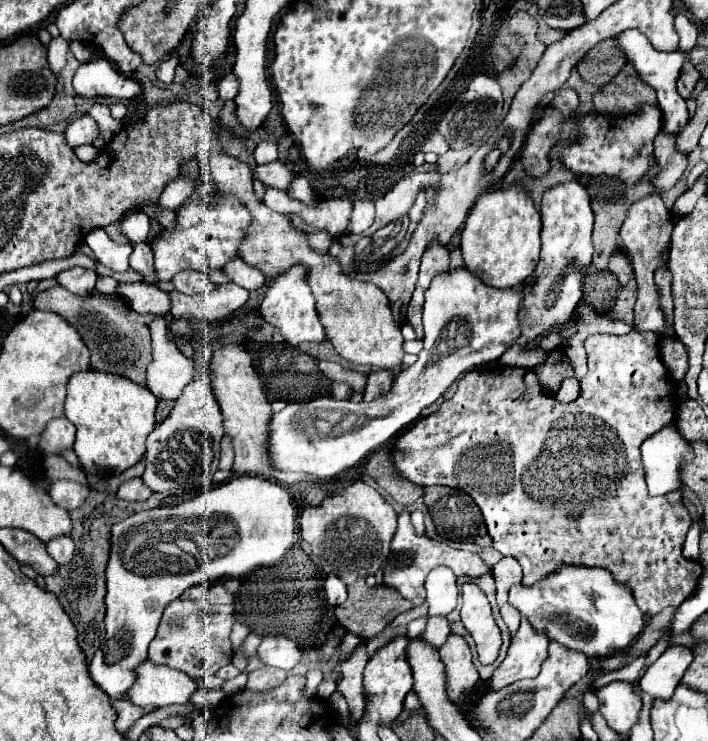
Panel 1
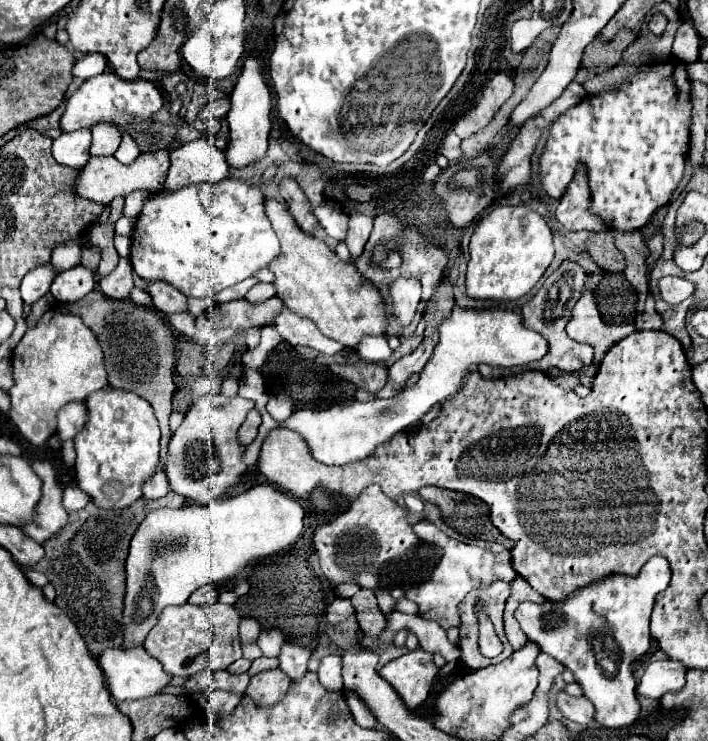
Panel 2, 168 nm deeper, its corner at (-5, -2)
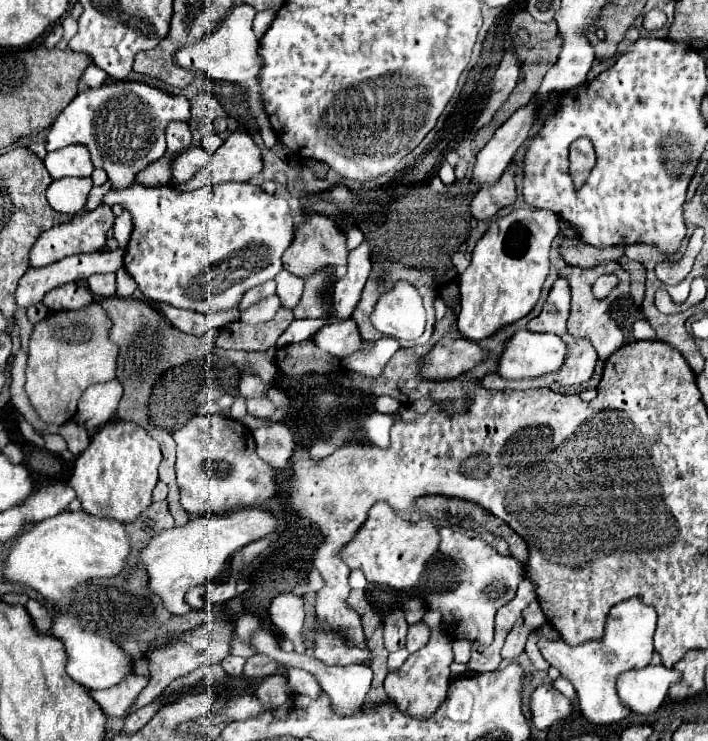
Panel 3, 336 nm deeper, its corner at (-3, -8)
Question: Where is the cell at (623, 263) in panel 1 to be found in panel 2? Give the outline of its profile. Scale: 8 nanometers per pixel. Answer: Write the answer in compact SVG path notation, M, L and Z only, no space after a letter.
M609 230L595 234L589 244L587 252L591 258L605 270L605 272L623 272L625 270L625 258L623 254L615 248L613 234Z

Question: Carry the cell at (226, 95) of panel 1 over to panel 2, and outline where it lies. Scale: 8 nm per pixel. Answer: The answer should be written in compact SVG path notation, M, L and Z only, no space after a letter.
M223 96L219 100L215 100L213 104L205 106L201 112L199 112L199 118L201 120L209 120L209 118L223 118L227 112L229 112L229 96Z

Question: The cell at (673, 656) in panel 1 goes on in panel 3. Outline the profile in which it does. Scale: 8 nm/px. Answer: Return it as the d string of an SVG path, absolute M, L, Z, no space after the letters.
M643 666L617 678L617 694L621 702L635 714L653 714L665 700L669 686L681 678L679 670L659 666Z

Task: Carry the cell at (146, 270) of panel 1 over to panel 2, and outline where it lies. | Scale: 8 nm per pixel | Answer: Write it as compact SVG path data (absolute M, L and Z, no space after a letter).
M159 280L151 282L151 284L147 284L147 292L151 294L155 308L163 314L187 310L185 308L185 296L177 288L171 288L169 284L163 284Z

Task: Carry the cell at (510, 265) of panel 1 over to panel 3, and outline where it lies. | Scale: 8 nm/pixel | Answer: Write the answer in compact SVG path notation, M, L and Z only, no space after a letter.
M523 208L515 210L489 226L485 236L477 242L471 258L471 266L461 274L461 312L459 332L475 342L493 336L497 330L527 316L541 294L541 286L549 274L549 248L553 238L559 234L559 216L551 210Z

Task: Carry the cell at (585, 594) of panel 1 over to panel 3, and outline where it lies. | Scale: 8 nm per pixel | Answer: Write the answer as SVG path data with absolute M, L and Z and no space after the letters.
M629 598L611 608L605 622L605 634L601 640L591 640L581 646L569 646L563 640L551 640L551 642L547 638L539 640L539 648L545 660L551 666L559 668L561 676L575 686L579 696L579 708L589 722L613 724L621 722L631 714L631 710L617 698L615 682L621 672L641 668L651 662L655 622L657 614L651 606L643 604L639 598Z

